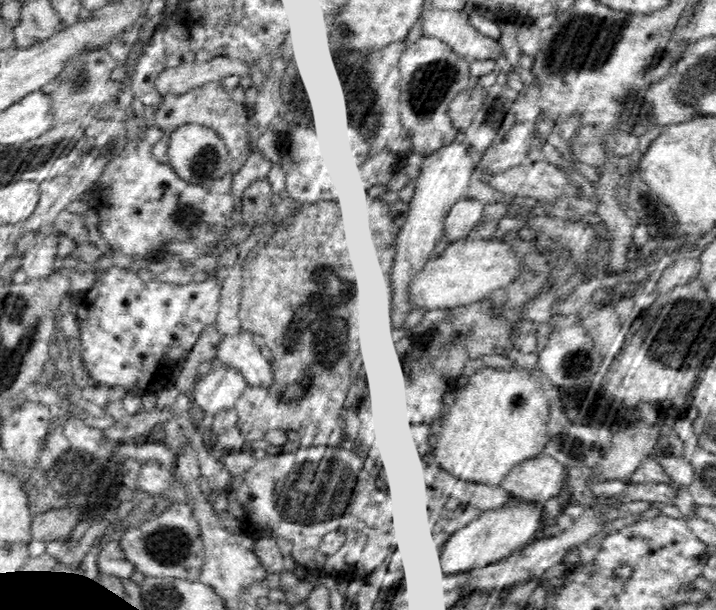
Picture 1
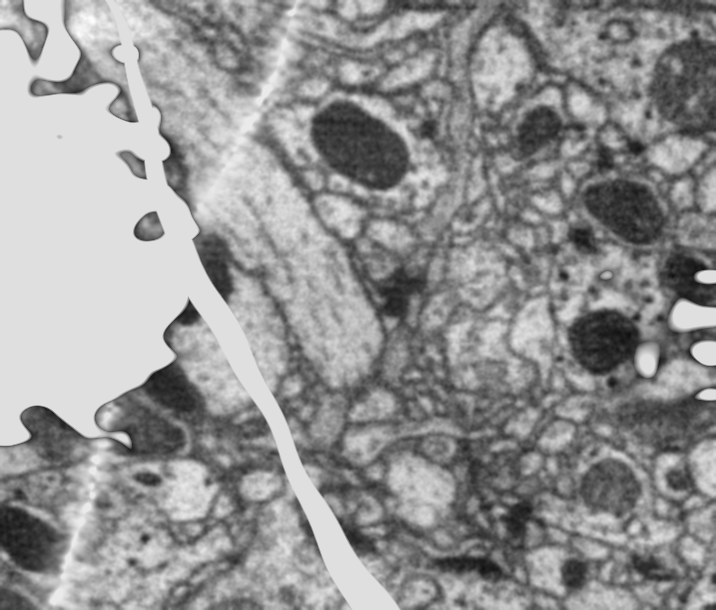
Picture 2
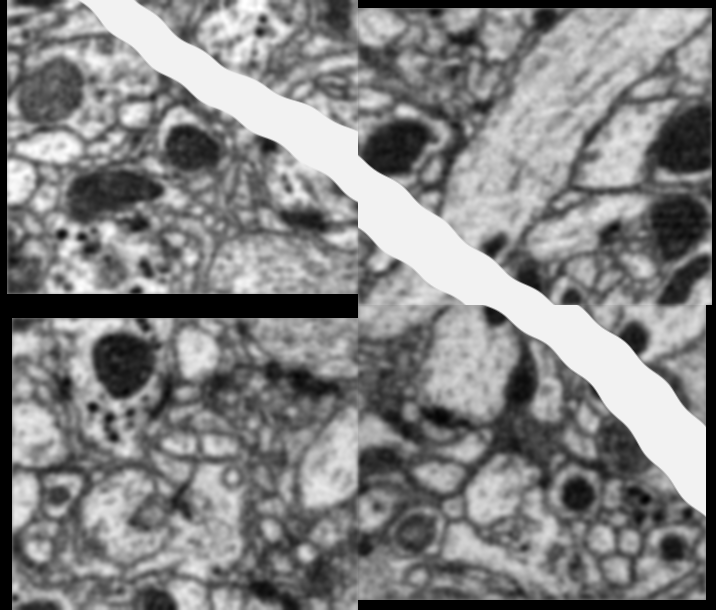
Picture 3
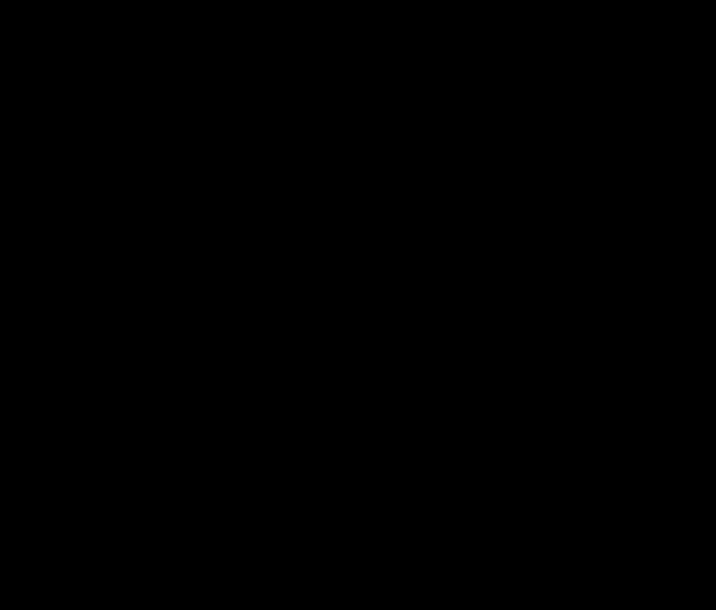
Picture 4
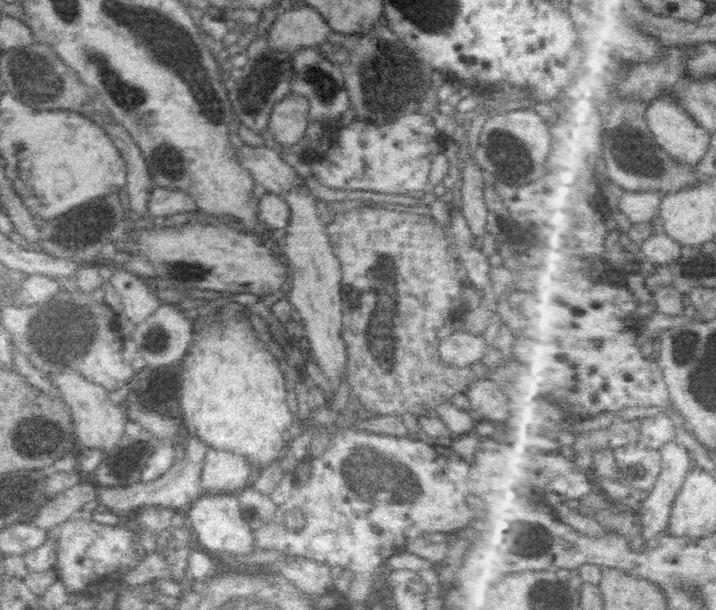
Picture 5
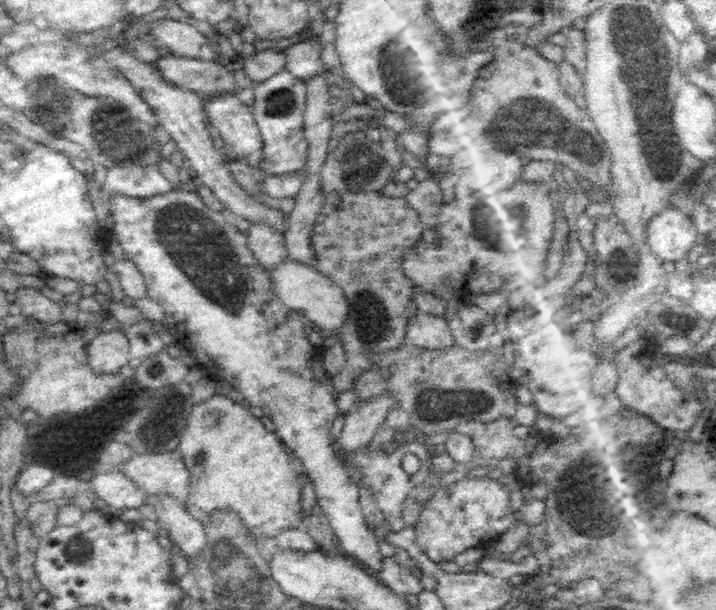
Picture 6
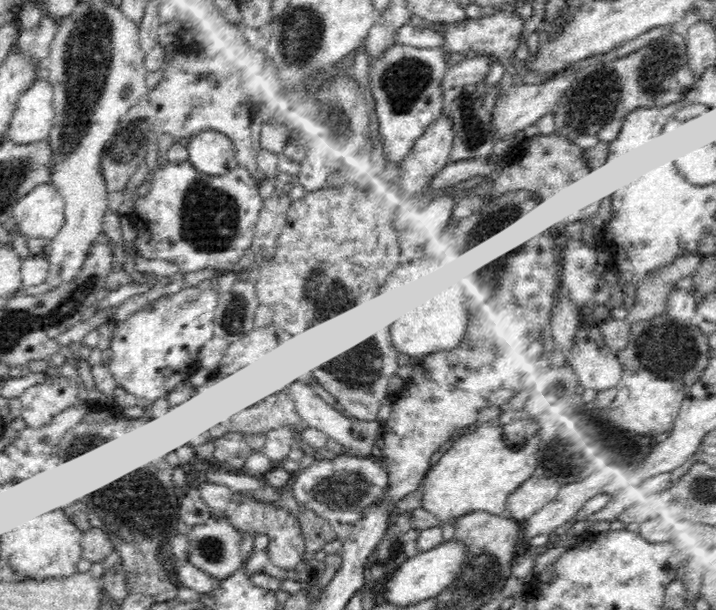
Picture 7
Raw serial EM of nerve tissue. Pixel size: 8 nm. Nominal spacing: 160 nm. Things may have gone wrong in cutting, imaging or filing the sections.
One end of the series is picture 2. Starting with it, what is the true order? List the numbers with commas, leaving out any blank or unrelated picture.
2, 3, 5, 1, 7, 6

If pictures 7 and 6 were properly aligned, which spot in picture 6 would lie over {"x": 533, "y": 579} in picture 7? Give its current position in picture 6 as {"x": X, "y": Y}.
{"x": 175, "y": 570}

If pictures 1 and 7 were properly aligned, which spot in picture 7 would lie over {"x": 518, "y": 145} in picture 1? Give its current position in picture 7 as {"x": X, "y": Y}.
{"x": 483, "y": 132}

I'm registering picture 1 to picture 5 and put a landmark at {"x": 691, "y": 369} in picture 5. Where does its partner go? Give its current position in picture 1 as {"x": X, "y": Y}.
{"x": 11, "y": 354}

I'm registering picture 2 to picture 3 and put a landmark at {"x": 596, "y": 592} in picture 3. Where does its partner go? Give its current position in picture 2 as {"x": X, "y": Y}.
{"x": 86, "y": 589}

